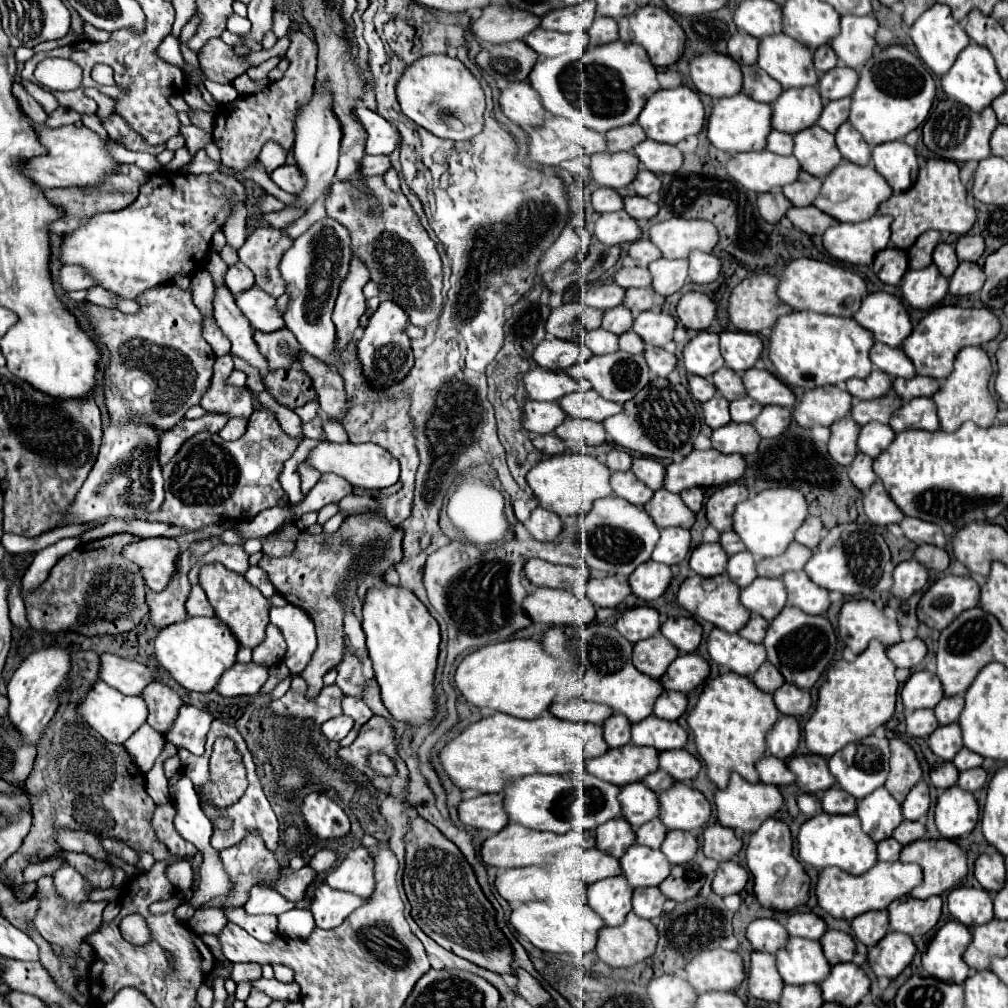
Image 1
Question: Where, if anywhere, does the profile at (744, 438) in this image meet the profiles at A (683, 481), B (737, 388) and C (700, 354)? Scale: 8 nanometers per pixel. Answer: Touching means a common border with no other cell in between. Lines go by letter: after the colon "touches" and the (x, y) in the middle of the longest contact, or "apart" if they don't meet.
A: touches (725, 453)
B: apart
C: apart

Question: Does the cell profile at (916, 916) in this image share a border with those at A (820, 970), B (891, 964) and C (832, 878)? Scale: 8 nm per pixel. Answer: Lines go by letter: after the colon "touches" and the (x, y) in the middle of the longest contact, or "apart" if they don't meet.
A: apart
B: touches (902, 932)
C: touches (896, 899)

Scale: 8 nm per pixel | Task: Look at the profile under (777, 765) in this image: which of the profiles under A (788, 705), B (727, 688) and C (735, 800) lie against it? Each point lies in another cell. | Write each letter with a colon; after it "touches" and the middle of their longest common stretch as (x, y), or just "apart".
A: apart
B: touches (756, 768)
C: touches (772, 783)

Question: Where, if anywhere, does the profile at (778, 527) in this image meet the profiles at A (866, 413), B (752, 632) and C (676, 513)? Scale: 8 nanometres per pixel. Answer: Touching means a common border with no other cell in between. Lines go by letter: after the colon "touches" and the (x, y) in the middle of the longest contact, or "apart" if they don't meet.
A: apart
B: apart
C: apart

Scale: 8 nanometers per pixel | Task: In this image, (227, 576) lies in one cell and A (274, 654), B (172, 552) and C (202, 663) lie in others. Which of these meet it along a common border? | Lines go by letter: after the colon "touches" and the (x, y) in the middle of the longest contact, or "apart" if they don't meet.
A: touches (264, 638)
B: apart
C: touches (229, 628)

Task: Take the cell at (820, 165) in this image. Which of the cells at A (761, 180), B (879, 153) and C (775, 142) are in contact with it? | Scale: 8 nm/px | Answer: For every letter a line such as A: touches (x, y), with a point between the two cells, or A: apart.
A: touches (798, 161)
B: apart
C: touches (793, 144)

